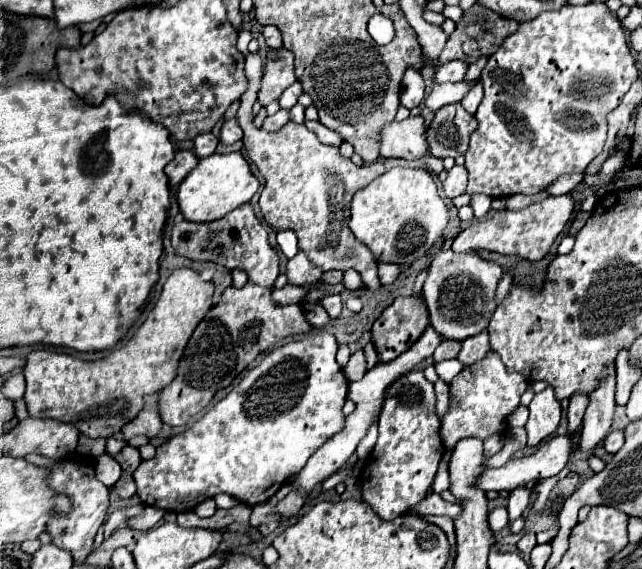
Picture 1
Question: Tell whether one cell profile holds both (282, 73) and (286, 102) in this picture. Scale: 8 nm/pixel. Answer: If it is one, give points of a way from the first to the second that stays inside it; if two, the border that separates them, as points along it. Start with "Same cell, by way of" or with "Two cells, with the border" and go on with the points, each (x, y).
Two cells, with the border (278, 100), (282, 96), (282, 93), (288, 87), (290, 87), (290, 85), (293, 85), (297, 80)

